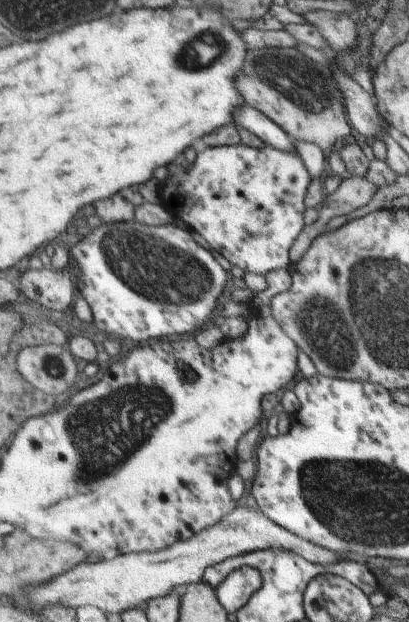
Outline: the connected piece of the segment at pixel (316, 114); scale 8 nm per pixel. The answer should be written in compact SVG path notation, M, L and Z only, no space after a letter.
M261 48L251 50L246 57L244 72L238 75L236 85L247 104L263 111L277 121L293 139L315 143L326 155L351 140L351 133L356 125L351 121L351 114L346 106L344 91L340 88L332 69L324 63L308 58L297 48Z

